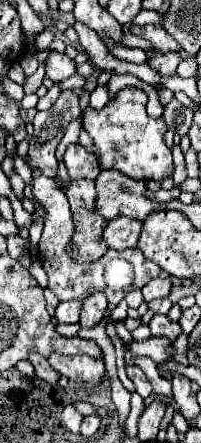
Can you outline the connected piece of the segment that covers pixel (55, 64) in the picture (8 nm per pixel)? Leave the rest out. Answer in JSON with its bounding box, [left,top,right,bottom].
[46,51,76,83]

